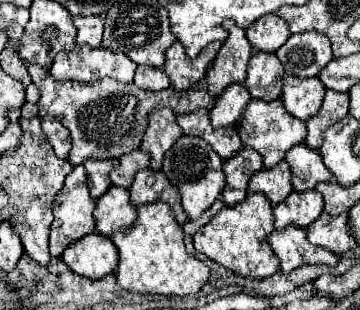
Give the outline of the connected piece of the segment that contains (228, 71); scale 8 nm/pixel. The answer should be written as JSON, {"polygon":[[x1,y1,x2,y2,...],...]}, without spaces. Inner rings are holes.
{"polygon":[[227,23,229,37,219,49,215,61,211,63,205,79,209,83,209,93,219,95,231,83,243,83,247,75,247,63,253,55,245,31,235,23]]}

